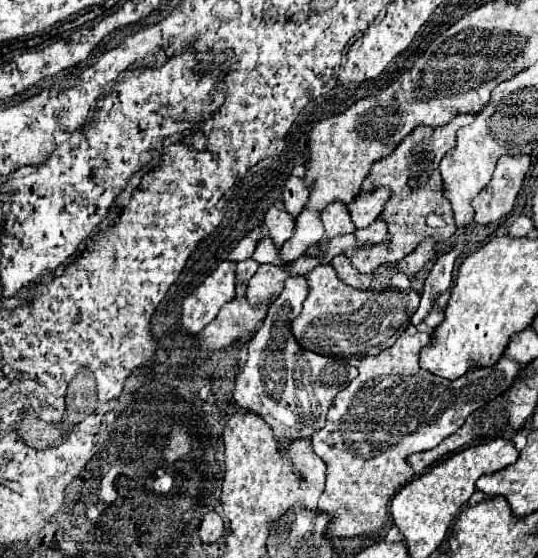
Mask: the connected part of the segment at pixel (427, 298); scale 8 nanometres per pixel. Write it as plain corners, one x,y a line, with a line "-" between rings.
455,245
449,253
445,253
443,257
439,257
431,269
431,273
427,275
425,279
425,289
421,293
421,305
419,305
419,311
411,317
411,323
413,325
419,325
423,323
423,319
429,315
435,299
447,291
453,283
453,265
455,265
455,259
459,257
459,253
463,251
463,245

